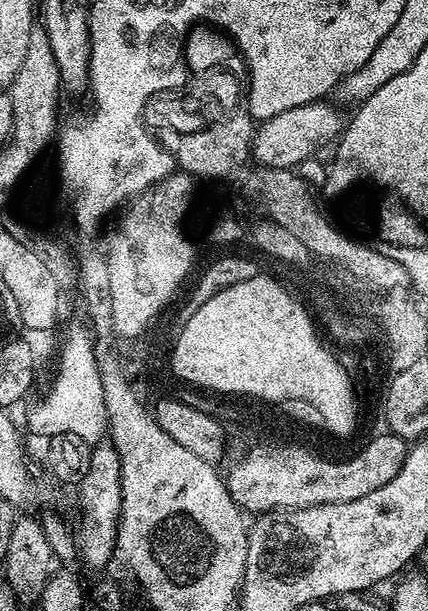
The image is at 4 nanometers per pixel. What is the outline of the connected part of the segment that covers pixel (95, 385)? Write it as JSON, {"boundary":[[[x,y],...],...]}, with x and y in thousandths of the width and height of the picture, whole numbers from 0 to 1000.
{"boundary":[[[203,538],[168,540],[150,560],[150,581],[140,586],[140,607],[121,625],[121,640],[105,658],[84,658],[65,671],[65,697],[103,720],[138,710],[192,714],[192,720],[224,727],[252,702],[248,660],[238,624],[222,594],[217,548]]]}

